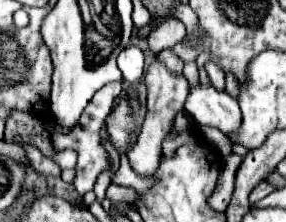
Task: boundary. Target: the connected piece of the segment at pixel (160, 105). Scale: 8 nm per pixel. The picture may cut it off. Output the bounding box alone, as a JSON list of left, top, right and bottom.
[127,62,189,176]

